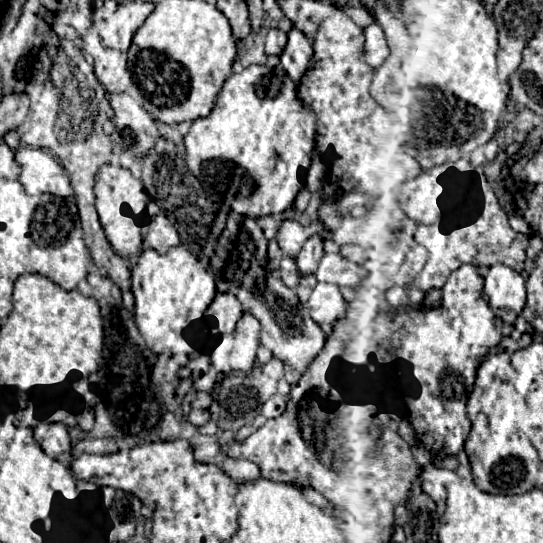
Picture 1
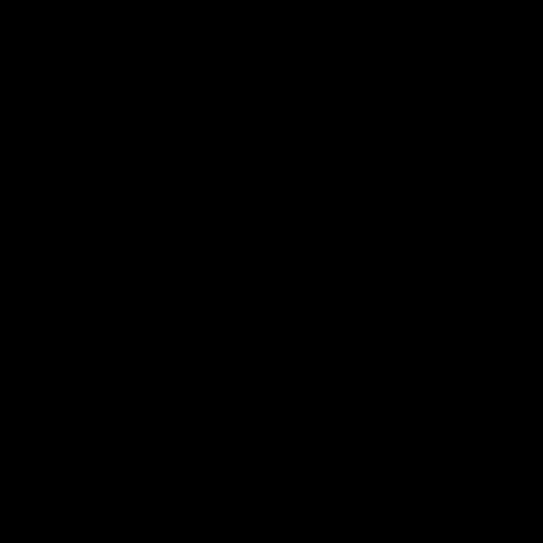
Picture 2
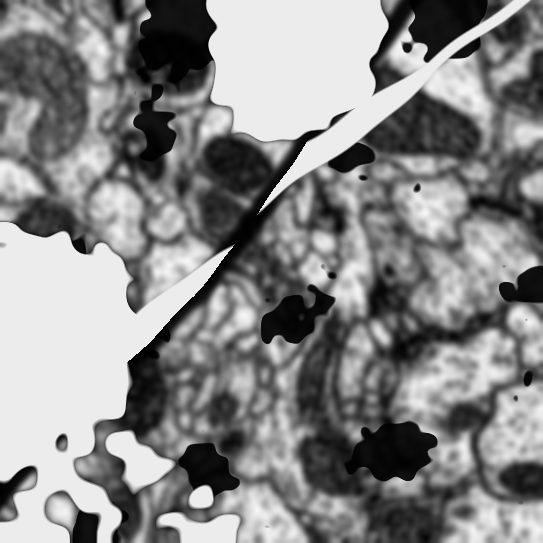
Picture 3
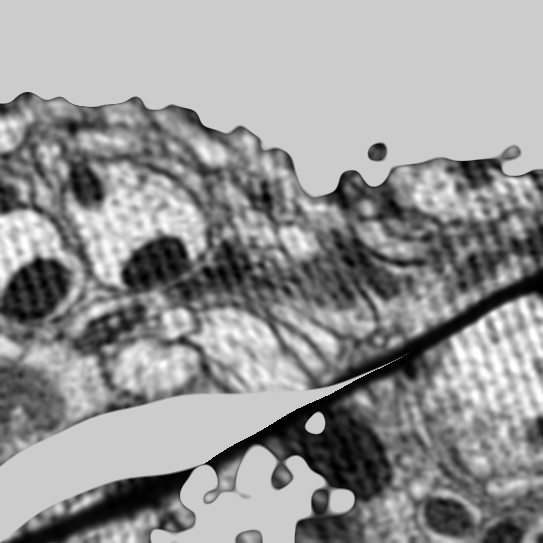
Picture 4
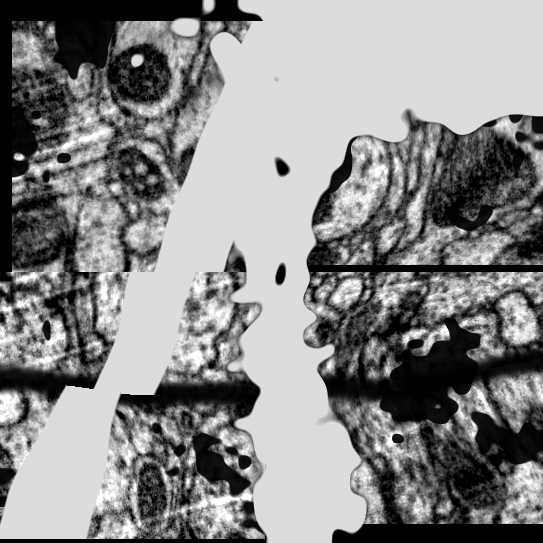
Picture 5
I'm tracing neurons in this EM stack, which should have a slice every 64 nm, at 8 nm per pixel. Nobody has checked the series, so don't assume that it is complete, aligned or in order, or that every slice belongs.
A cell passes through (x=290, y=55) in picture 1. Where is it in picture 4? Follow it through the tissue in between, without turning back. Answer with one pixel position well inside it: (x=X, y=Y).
(x=97, y=142)

